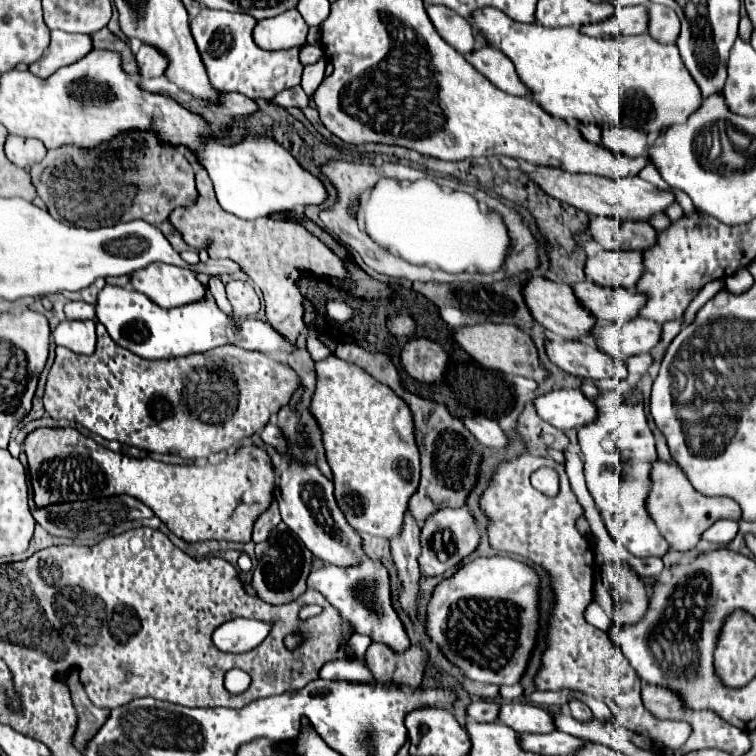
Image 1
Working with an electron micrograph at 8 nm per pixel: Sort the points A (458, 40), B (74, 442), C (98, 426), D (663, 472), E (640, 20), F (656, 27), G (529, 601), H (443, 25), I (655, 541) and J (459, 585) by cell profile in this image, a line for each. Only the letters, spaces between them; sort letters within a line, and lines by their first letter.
A H
B
C
D
E
F
G J
I

